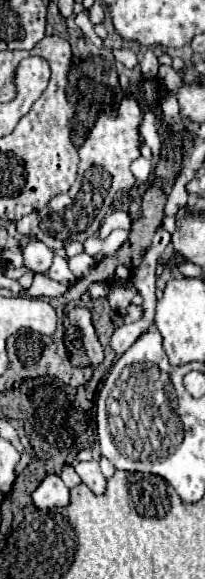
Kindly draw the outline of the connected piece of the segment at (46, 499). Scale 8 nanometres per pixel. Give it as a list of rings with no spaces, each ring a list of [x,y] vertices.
[[[47,475],[41,481],[41,485],[33,491],[31,497],[33,497],[35,507],[41,511],[69,505],[69,489],[63,485],[61,477],[57,475]]]

